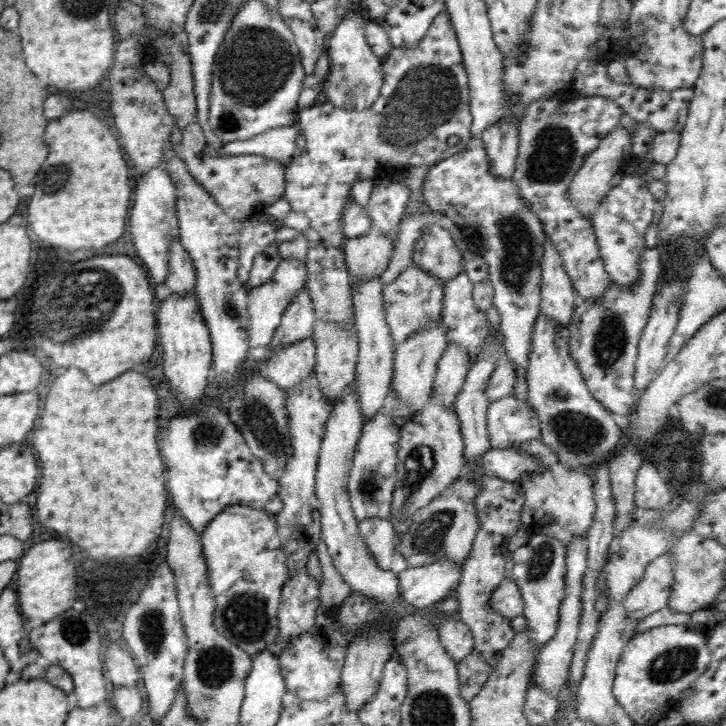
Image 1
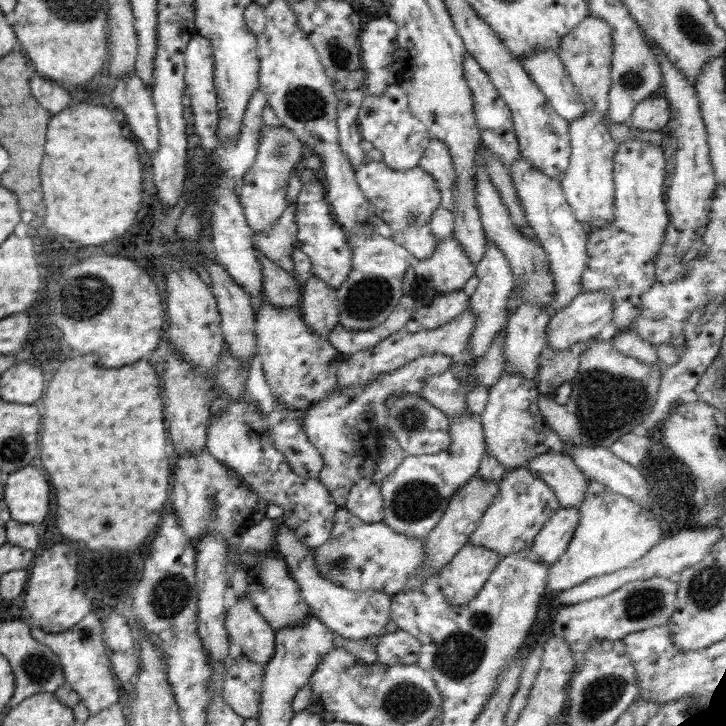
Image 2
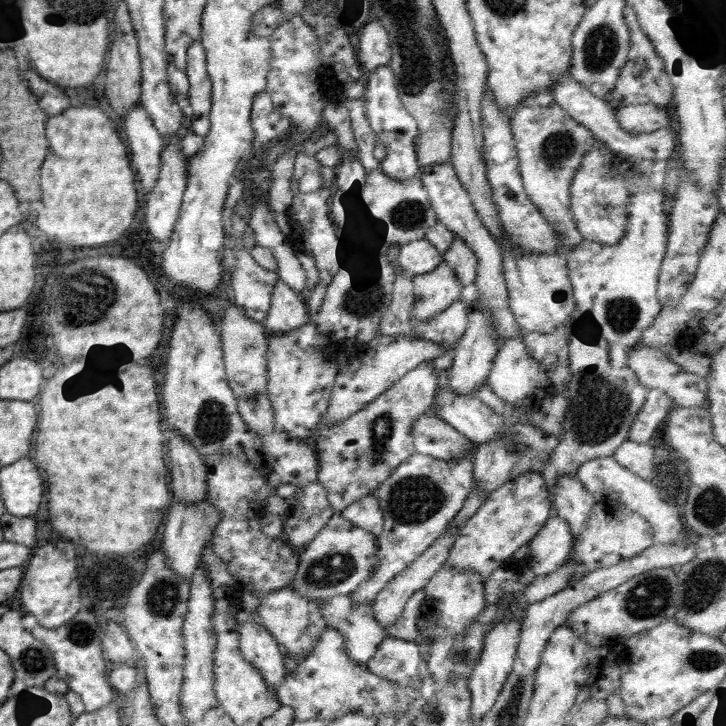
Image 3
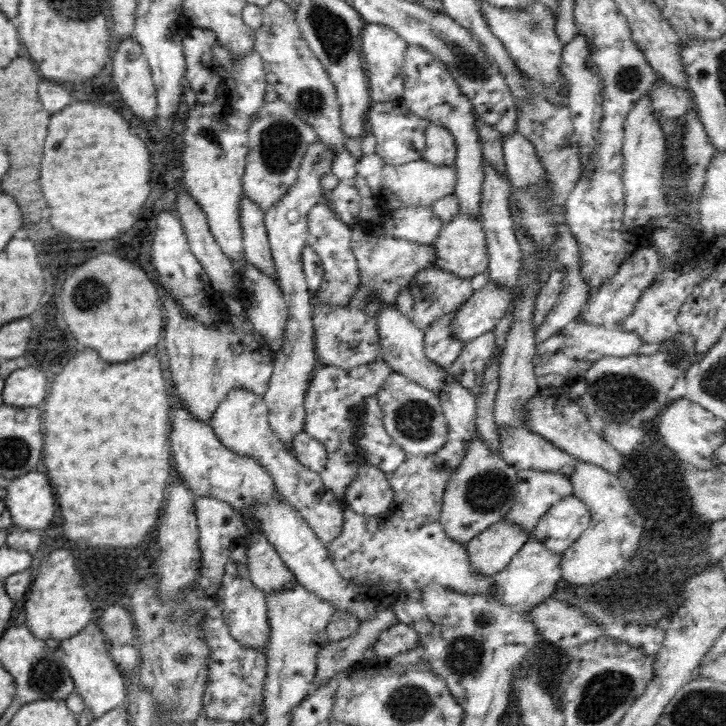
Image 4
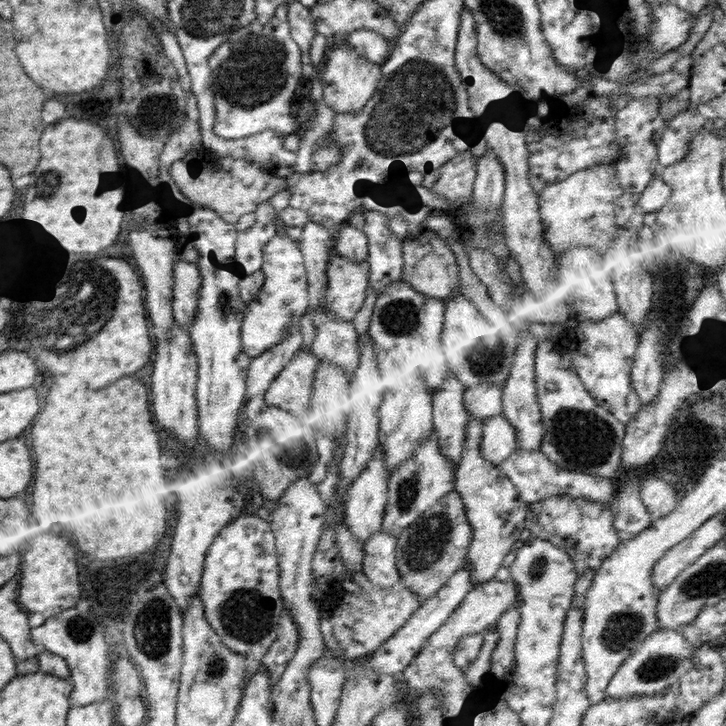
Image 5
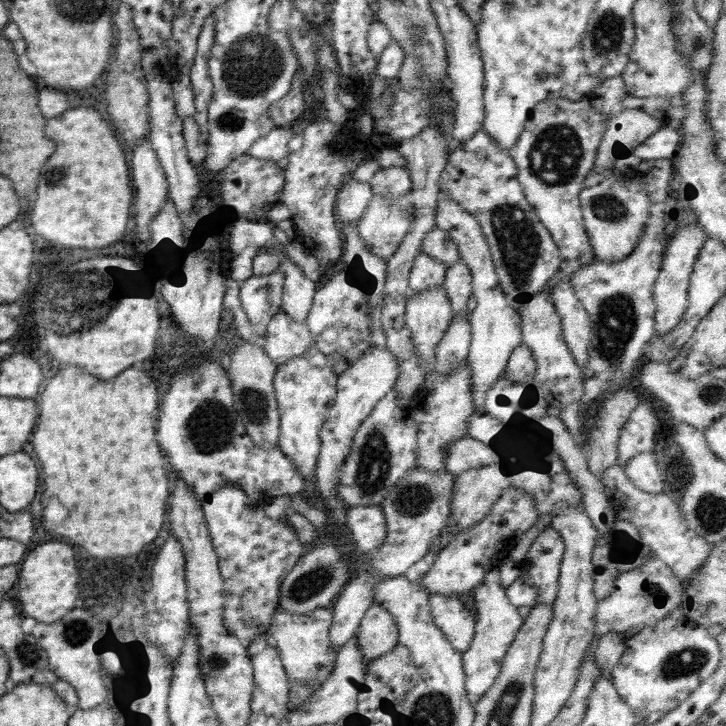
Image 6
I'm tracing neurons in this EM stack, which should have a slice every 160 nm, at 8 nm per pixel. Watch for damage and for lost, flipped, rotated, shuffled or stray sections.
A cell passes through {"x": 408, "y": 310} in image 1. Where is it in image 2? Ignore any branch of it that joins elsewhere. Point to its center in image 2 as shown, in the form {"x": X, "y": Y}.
{"x": 418, "y": 240}

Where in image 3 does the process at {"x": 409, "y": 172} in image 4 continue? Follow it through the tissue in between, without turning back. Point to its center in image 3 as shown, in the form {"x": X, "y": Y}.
{"x": 400, "y": 212}

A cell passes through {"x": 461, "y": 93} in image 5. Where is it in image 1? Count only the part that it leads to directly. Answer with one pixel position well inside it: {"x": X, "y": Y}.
{"x": 425, "y": 98}

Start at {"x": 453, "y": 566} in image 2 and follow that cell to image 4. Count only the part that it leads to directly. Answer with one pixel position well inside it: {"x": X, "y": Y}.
{"x": 489, "y": 553}

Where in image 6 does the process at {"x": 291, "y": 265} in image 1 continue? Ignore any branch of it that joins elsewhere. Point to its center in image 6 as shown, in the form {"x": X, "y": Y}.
{"x": 262, "y": 296}

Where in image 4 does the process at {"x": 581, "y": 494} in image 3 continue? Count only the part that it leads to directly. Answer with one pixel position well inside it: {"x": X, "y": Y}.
{"x": 522, "y": 448}

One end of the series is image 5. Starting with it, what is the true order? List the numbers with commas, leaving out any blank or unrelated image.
5, 1, 6, 3, 2, 4

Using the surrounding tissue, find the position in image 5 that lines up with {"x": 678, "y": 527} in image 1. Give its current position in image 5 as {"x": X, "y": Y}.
{"x": 682, "y": 525}

